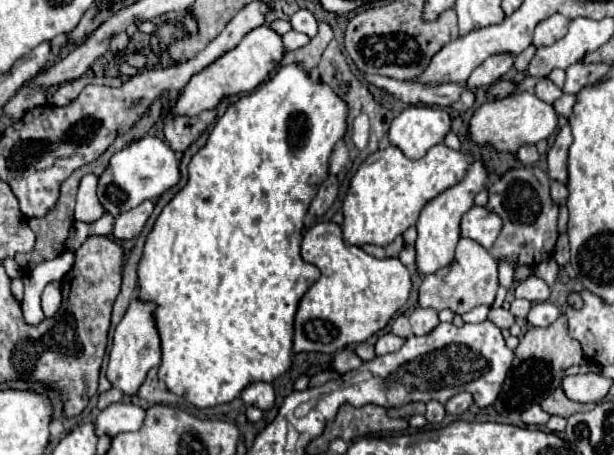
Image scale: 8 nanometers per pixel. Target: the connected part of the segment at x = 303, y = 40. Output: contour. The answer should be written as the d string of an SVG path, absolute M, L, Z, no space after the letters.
M288 31L288 33L284 33L282 39L284 39L284 47L286 47L286 51L296 51L296 49L304 47L304 45L310 41L308 35L304 35L304 33L296 33L296 31Z

